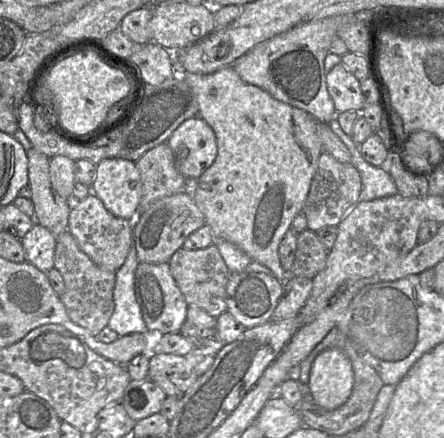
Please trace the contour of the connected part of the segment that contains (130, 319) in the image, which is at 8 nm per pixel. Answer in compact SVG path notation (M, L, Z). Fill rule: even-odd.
M133 243L124 264L116 272L114 311L107 325L118 336L149 333L135 296L135 272L139 263Z

